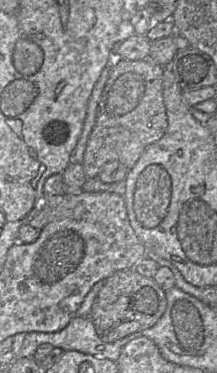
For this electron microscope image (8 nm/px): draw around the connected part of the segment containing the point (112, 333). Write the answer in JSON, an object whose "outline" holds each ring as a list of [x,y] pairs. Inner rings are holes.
{"outline":[[[135,269],[116,271],[101,281],[105,281],[105,283],[93,303],[90,319],[98,336],[105,343],[115,342],[154,326],[167,308],[165,291],[153,277],[141,275]]]}

